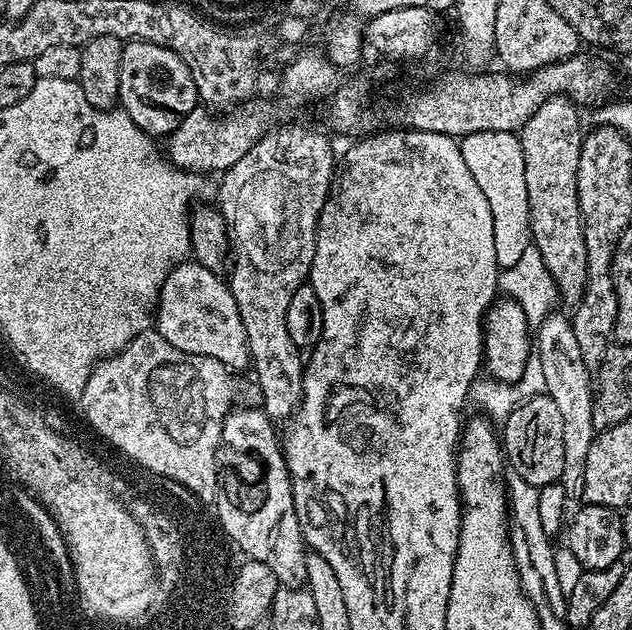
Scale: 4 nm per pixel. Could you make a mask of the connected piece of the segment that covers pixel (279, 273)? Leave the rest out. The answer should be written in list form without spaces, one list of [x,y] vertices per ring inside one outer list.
[[[290,123],[287,127],[278,126],[271,126],[266,135],[260,137],[260,141],[256,141],[256,145],[252,145],[252,149],[248,149],[248,153],[244,153],[244,157],[240,157],[240,161],[236,161],[236,165],[227,167],[225,171],[221,172],[222,184],[218,187],[216,206],[224,217],[226,230],[230,232],[229,246],[232,248],[232,266],[228,271],[228,286],[236,305],[240,309],[240,321],[244,321],[244,333],[250,346],[252,371],[258,374],[258,387],[262,390],[263,401],[266,402],[264,410],[266,416],[270,419],[286,421],[298,410],[298,405],[302,401],[302,369],[304,366],[303,352],[294,344],[292,337],[288,337],[288,304],[292,302],[292,293],[296,293],[296,289],[303,287],[310,274],[312,257],[316,253],[318,215],[322,211],[322,206],[326,203],[326,198],[330,196],[330,189],[336,178],[336,159],[334,163],[334,151],[330,148],[330,139],[324,132],[317,131],[314,127],[301,127],[298,123]]]

